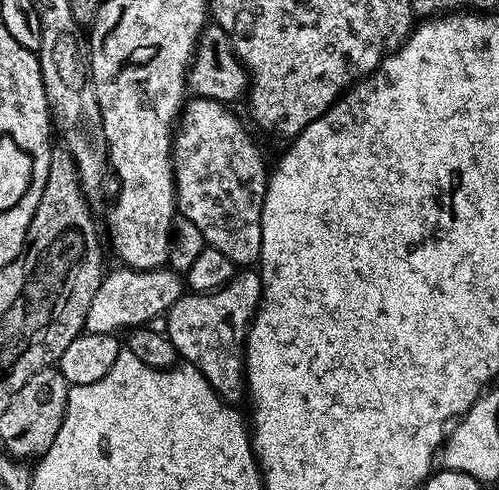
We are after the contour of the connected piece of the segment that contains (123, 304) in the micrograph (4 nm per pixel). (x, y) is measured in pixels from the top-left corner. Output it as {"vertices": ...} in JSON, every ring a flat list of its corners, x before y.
{"vertices":[[117,267,114,273,106,272,99,283,99,291,95,291,95,299,91,299,91,307,87,311,85,324,88,332,110,333,120,331,132,331,138,327,148,326,153,320,164,318,169,308,183,295,183,277,180,272,169,267,160,269,130,269]]}

